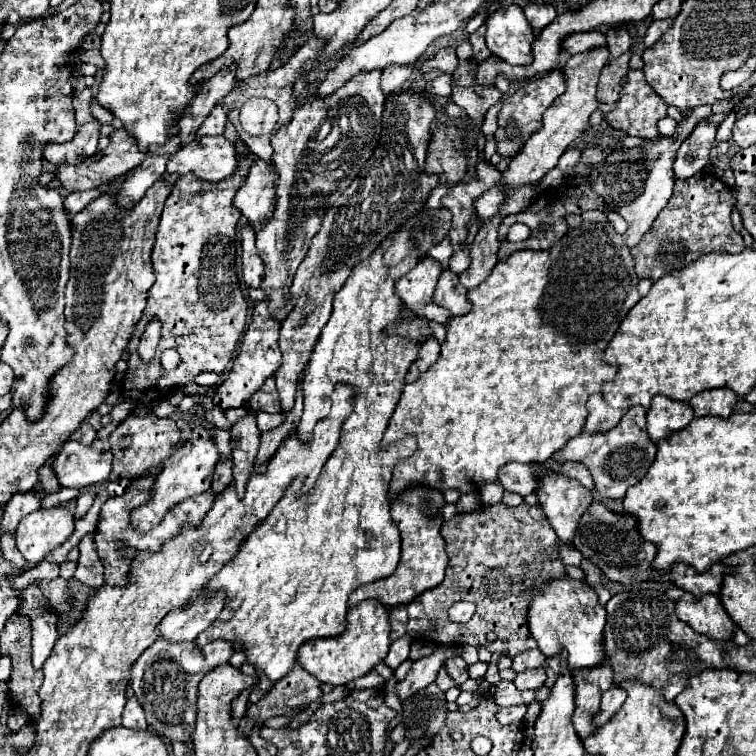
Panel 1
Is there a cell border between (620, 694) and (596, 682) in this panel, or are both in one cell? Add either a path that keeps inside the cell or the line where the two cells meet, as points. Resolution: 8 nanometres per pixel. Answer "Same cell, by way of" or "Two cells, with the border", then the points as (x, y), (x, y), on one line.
Two cells, with the border (598, 726), (595, 726), (594, 717), (599, 713), (602, 695), (606, 691), (608, 691), (610, 687), (613, 687), (613, 685)

